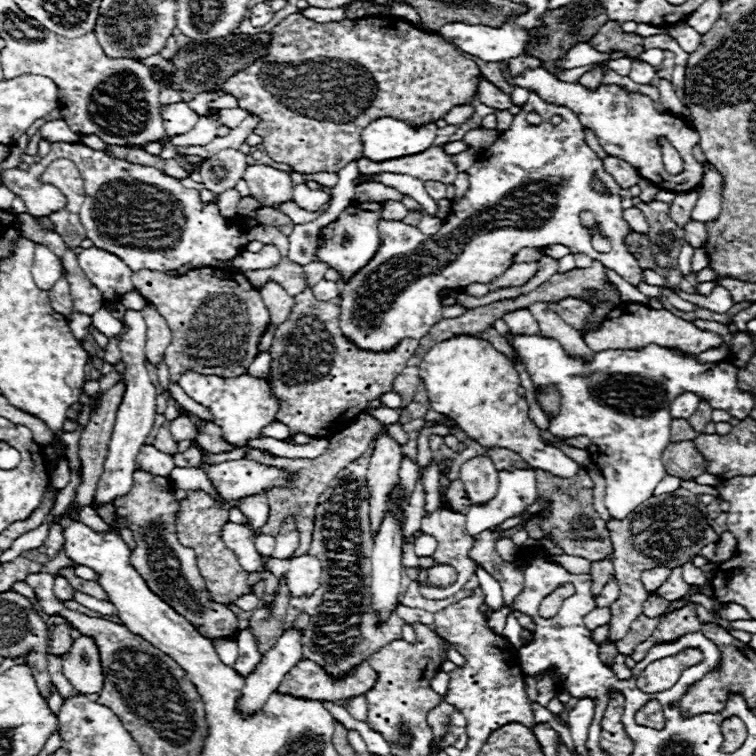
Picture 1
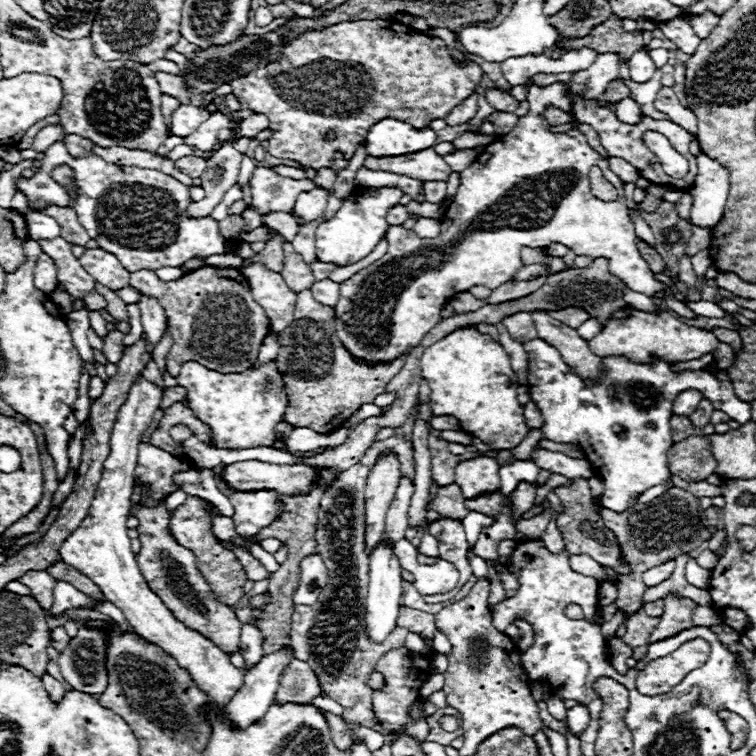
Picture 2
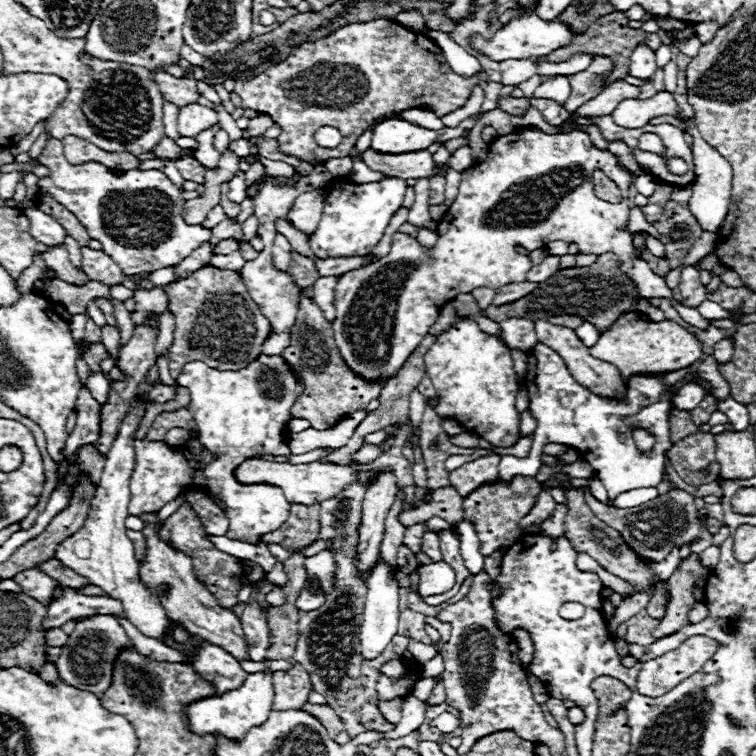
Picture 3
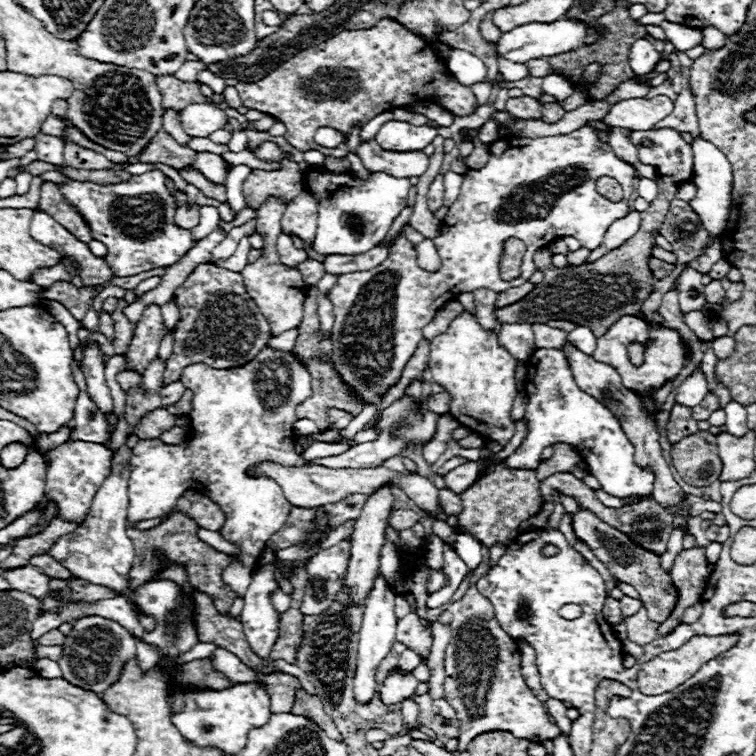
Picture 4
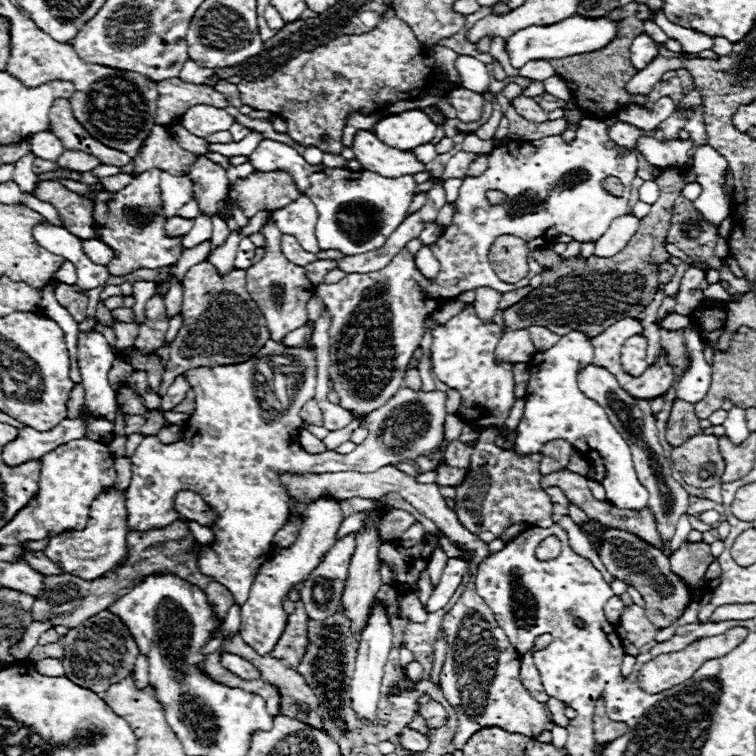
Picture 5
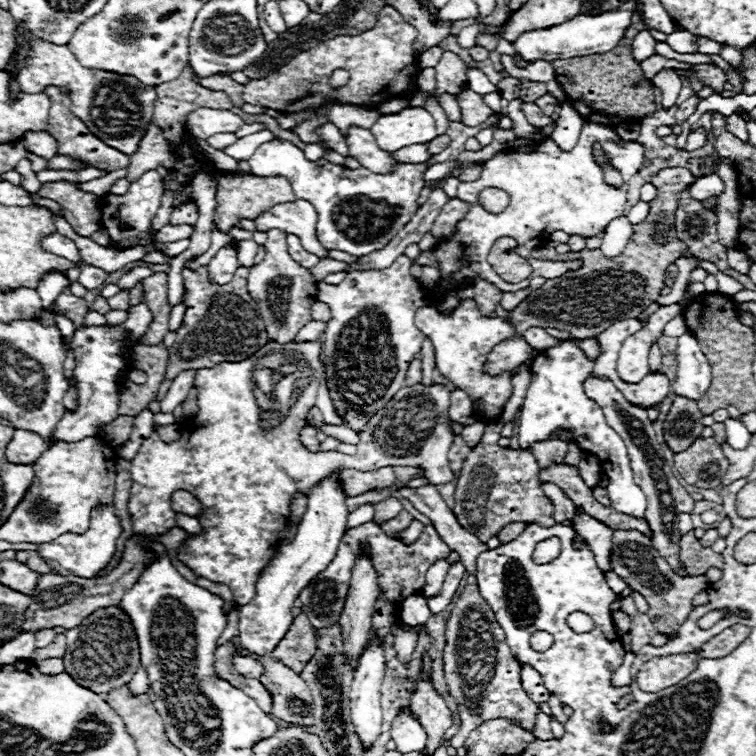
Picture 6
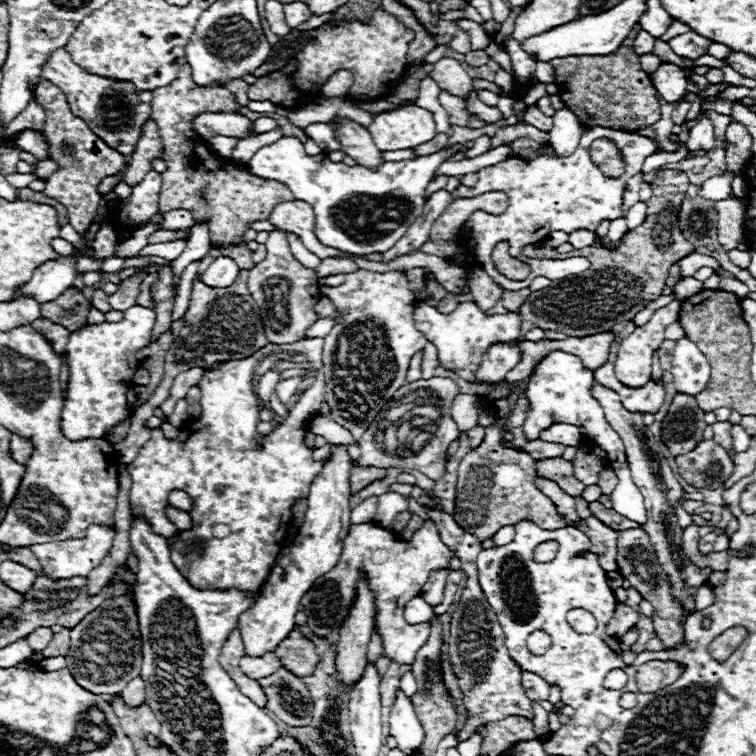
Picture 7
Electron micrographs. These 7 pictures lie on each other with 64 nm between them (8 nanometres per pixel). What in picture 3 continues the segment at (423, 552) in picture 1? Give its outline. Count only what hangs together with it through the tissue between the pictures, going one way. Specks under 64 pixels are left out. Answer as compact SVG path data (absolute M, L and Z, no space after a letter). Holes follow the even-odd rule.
M426 532L424 540L422 540L422 552L426 556L430 556L434 562L442 560L442 552L440 552L440 538L434 532Z

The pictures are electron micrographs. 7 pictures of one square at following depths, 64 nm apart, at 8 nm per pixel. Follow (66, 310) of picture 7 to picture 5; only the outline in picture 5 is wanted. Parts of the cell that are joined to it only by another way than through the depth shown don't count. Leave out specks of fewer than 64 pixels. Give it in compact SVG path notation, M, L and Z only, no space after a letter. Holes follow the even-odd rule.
M58 284L54 294L56 294L56 300L72 314L76 322L84 320L84 312L88 304L88 296L84 292L76 292L70 284Z

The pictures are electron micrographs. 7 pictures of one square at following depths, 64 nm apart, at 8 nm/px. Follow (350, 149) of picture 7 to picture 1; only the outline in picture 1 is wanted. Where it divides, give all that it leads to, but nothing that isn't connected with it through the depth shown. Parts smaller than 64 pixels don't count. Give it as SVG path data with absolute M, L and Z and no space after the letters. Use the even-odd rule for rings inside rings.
M432 146L420 154L408 158L396 158L388 162L372 162L368 158L358 160L360 174L378 174L378 172L392 172L392 174L406 174L418 180L434 180L444 184L454 184L458 170L452 162L452 156L444 152L442 146Z

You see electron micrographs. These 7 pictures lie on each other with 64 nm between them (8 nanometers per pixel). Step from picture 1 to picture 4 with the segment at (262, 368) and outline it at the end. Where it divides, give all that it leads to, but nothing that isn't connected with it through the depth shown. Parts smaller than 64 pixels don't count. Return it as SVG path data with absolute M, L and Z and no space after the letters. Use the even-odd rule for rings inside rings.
M288 330L288 332L280 334L280 336L272 336L272 338L268 340L268 344L266 344L266 346L268 346L268 348L272 348L272 350L288 352L288 350L292 350L294 342L296 342L296 330Z

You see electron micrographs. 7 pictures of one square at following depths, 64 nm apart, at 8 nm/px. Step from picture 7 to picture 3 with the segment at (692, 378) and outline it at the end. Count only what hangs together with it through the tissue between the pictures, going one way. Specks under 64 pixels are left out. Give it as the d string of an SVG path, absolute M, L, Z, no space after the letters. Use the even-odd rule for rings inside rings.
M688 382L688 384L684 384L676 392L676 396L672 398L672 404L674 404L676 410L688 410L688 412L692 412L702 402L704 396L706 396L706 392L702 390L702 386Z

